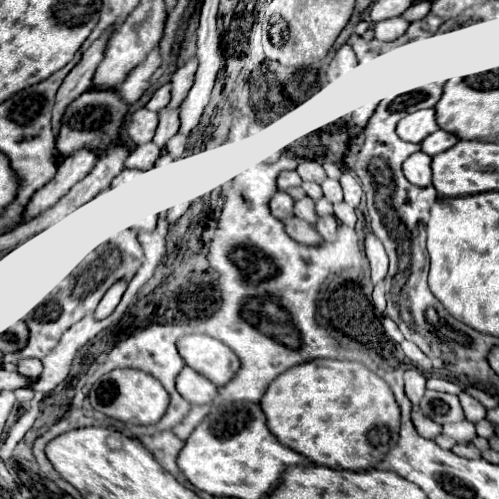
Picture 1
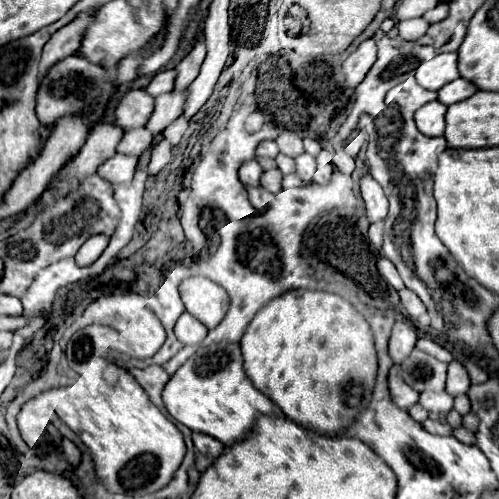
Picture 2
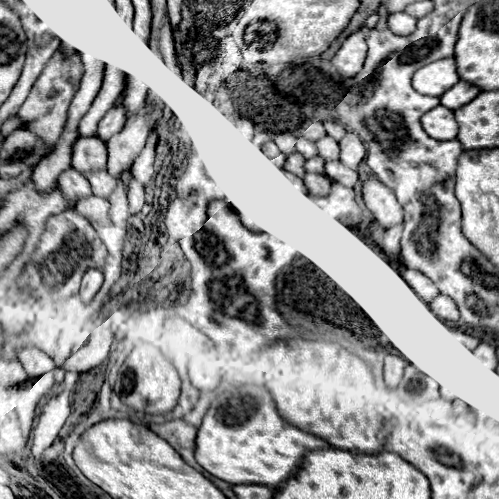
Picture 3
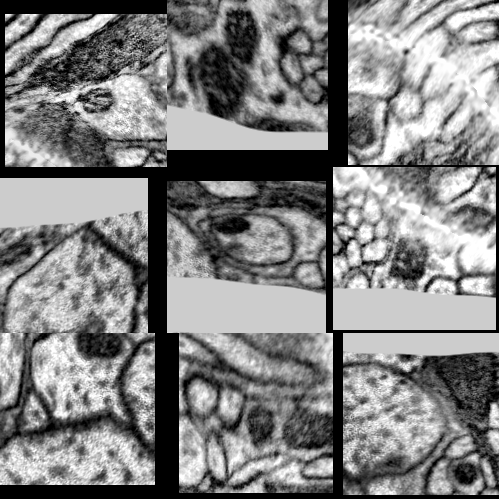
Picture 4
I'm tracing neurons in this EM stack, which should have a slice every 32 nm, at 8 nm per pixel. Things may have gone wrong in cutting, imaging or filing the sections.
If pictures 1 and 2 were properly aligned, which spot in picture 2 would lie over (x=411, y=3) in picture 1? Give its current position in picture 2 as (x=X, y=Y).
(x=433, y=4)

